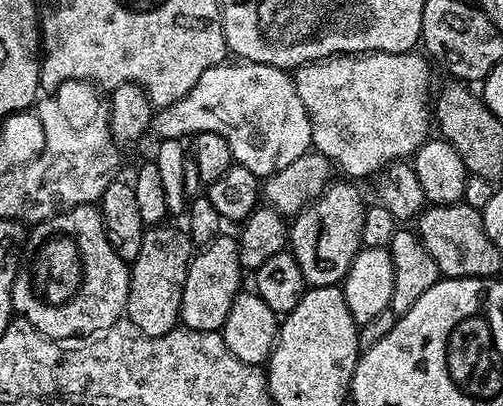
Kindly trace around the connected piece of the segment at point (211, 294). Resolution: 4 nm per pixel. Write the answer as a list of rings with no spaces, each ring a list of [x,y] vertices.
[[[219,234],[207,244],[201,245],[190,257],[188,278],[184,278],[184,294],[180,298],[181,327],[201,332],[221,332],[224,322],[228,318],[228,310],[232,310],[232,302],[237,298],[238,293],[243,291],[242,275],[244,275],[244,269],[240,262],[238,241],[233,235],[230,237]]]

